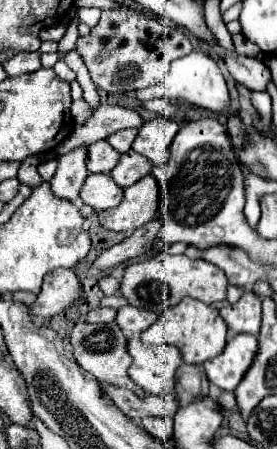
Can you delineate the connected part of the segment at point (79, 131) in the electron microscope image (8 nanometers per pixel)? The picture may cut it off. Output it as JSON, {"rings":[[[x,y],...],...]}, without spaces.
{"rings":[[[99,106],[95,114],[83,124],[75,126],[71,134],[55,148],[57,156],[71,152],[79,146],[91,146],[97,140],[105,140],[109,134],[123,128],[139,128],[143,124],[141,116],[135,110],[127,110],[121,106]]]}

